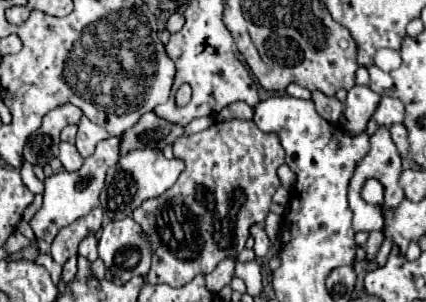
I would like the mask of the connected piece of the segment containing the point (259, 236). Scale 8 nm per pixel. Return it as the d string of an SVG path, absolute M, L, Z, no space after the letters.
M253 224L253 226L251 226L251 234L253 234L253 238L255 238L255 246L253 246L255 256L267 256L267 254L269 254L269 248L271 248L271 242L269 242L265 230L259 228L257 224Z

